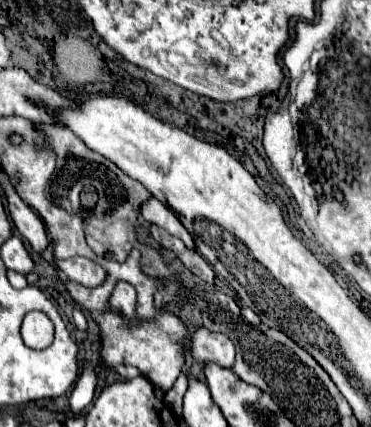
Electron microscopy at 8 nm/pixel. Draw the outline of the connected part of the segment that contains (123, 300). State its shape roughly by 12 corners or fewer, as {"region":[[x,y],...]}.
{"region":[[118,283],[110,305],[126,317],[134,317],[136,291]]}

